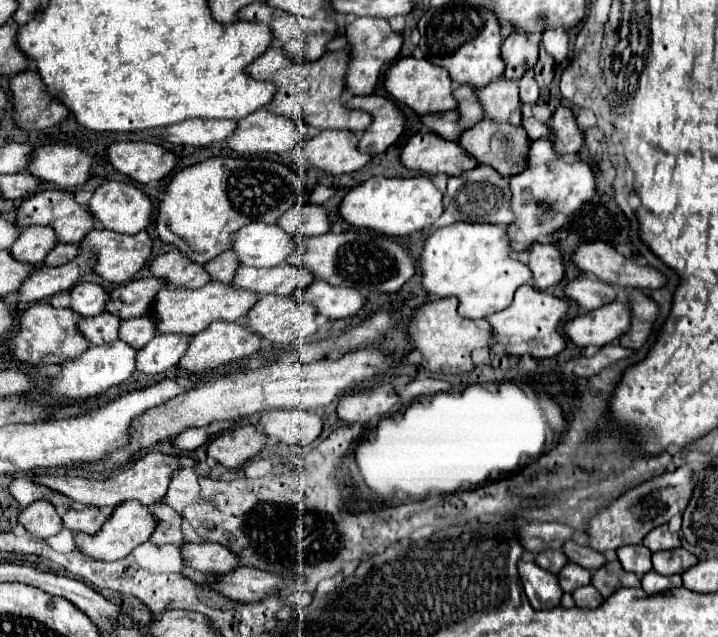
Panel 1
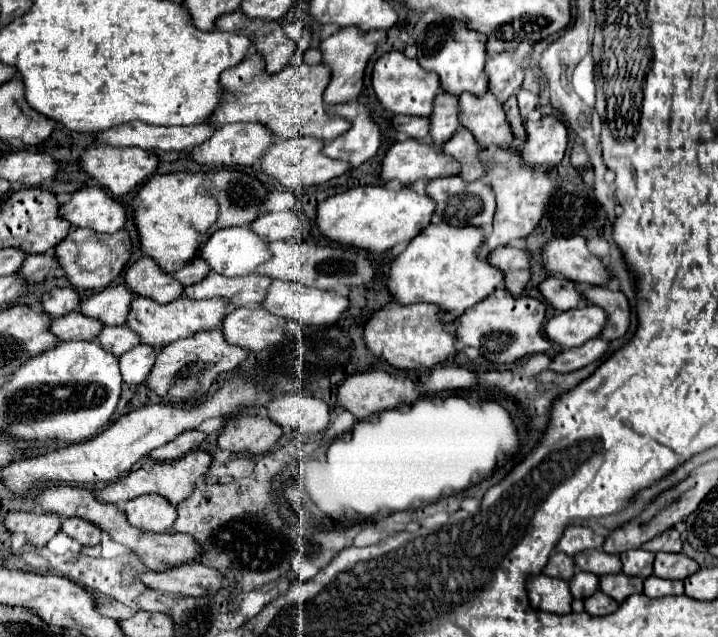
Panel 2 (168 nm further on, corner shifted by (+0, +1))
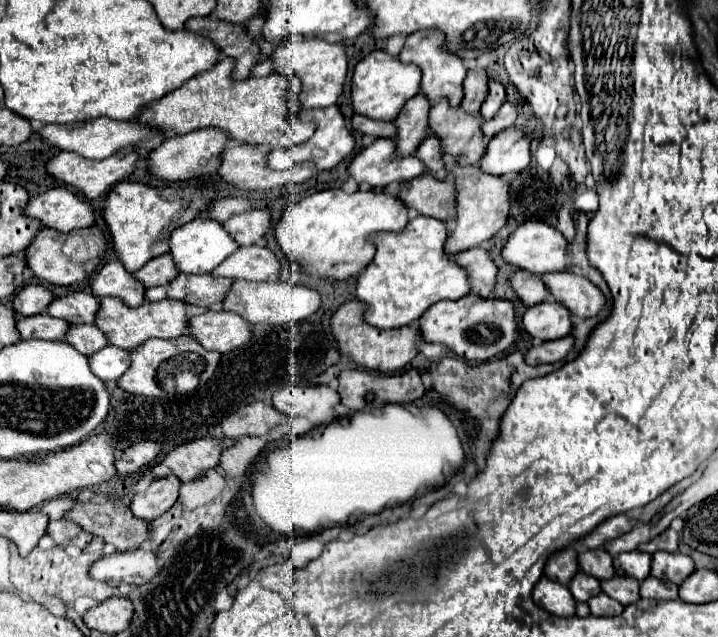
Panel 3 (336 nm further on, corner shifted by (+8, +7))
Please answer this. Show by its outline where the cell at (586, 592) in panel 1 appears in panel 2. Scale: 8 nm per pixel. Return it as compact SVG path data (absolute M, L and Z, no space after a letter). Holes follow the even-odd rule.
M598 590L592 598L584 600L584 608L592 616L606 616L606 614L612 614L618 608L618 602Z

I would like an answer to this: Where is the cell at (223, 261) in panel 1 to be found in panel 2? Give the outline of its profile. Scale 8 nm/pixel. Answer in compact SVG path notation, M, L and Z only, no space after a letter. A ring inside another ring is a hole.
M194 258L192 262L188 262L184 268L172 272L170 276L180 282L182 286L192 286L196 282L200 282L204 276L208 274L208 266L204 266L204 262L200 262L200 258Z

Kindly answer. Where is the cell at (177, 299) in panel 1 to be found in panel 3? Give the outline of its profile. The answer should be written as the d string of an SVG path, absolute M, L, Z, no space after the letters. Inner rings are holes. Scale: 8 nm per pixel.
M104 298L100 304L100 312L96 316L96 326L106 334L110 344L120 348L138 348L148 338L178 338L188 328L188 304L182 300L162 300L162 302L144 302L138 308L128 308L120 304L116 298Z

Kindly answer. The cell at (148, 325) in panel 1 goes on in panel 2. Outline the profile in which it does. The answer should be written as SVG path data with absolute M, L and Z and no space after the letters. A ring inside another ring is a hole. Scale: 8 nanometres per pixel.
M104 326L96 340L104 350L112 352L114 356L122 356L126 350L140 344L136 334L132 334L132 330L128 330L128 326L114 326L114 328Z

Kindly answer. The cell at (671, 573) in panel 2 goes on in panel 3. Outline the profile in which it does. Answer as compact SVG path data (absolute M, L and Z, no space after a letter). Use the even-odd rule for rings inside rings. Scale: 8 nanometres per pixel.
M654 552L652 554L652 570L650 574L658 580L668 580L674 584L680 584L686 576L694 572L694 562L690 556L684 556L680 552Z

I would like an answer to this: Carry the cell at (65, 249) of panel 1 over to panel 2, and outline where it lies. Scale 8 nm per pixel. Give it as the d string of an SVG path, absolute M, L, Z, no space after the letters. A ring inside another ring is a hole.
M30 254L16 274L20 278L24 278L26 282L30 282L30 284L38 284L54 268L58 268L58 262L56 262L56 258L52 254L36 254L36 256Z

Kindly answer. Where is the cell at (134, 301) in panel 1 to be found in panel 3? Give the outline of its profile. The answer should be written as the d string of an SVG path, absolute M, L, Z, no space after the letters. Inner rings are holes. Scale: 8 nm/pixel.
M76 290L64 298L56 298L48 306L48 314L64 318L70 324L92 324L96 318L96 308L100 308L100 298L92 296L88 290Z

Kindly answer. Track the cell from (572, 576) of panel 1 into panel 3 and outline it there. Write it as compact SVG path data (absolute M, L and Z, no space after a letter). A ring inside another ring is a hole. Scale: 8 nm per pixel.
M576 572L576 576L570 580L568 584L568 590L572 592L572 596L578 600L578 602L586 602L588 598L600 594L600 580L596 580L594 576L588 576L584 572Z

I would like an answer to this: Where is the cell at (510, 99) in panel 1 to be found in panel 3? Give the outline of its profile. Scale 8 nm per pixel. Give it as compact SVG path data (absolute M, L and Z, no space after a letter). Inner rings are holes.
M448 100L432 106L430 130L442 140L442 150L456 156L460 166L478 164L486 152L488 142L482 132L482 116L466 114L460 106L452 108Z

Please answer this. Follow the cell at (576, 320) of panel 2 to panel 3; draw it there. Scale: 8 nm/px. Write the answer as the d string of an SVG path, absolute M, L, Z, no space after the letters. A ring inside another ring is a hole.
M550 300L526 310L522 324L526 332L540 340L558 340L572 332L572 314L564 304Z

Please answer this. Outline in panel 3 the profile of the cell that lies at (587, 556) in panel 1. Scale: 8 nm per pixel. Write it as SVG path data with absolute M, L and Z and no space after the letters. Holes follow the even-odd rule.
M596 548L596 550L586 550L578 554L578 566L582 572L598 578L598 580L608 580L614 576L614 568L612 568L612 556L604 550L604 548Z

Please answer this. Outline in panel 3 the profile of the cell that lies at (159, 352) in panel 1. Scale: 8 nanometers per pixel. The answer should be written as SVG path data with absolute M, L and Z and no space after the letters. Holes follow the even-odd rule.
M112 344L90 356L92 372L96 372L96 376L102 378L104 382L118 380L128 370L128 364L130 364L130 352L124 348L116 348Z

